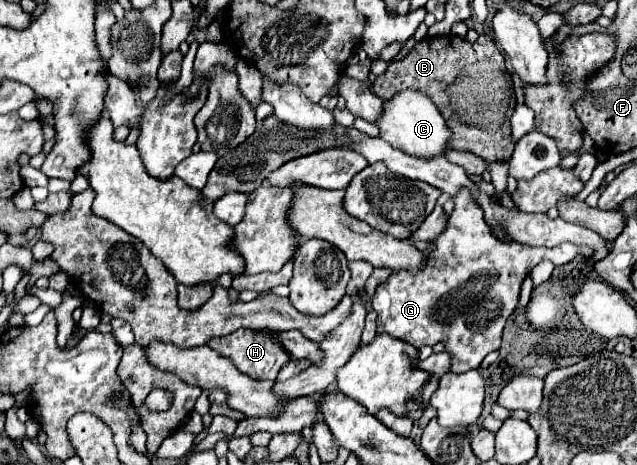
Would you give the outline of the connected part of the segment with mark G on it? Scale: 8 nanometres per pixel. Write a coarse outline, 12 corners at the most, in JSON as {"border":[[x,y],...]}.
{"border":[[457,191],[419,273],[375,289],[377,333],[441,341],[451,371],[499,349],[537,263],[579,253],[501,243]]}

